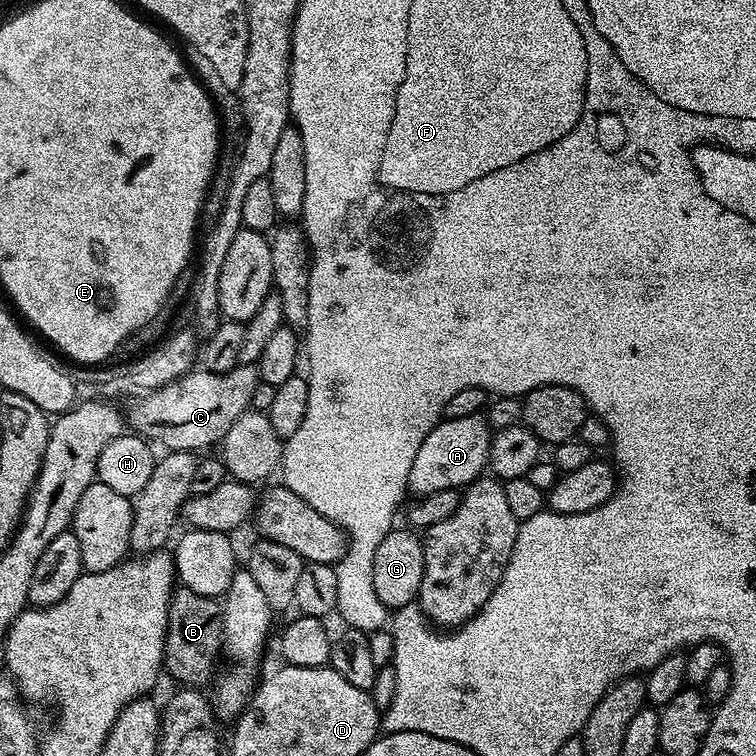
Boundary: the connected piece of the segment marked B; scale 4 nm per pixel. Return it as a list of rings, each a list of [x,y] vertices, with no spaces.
[[[183,586],[172,593],[168,611],[168,629],[164,639],[164,667],[179,683],[184,686],[204,686],[213,679],[222,656],[224,642],[224,618],[222,604],[217,597],[194,594],[194,590]]]

